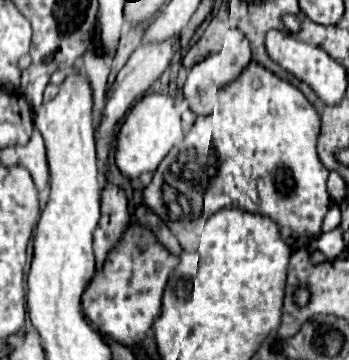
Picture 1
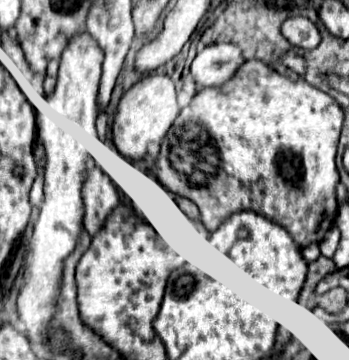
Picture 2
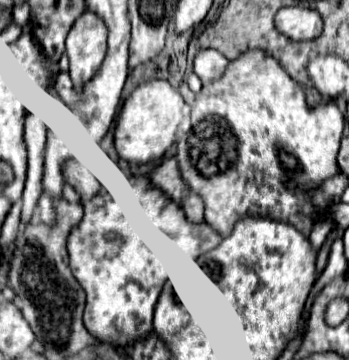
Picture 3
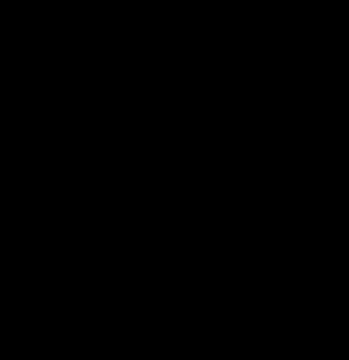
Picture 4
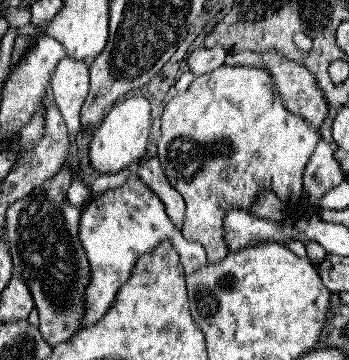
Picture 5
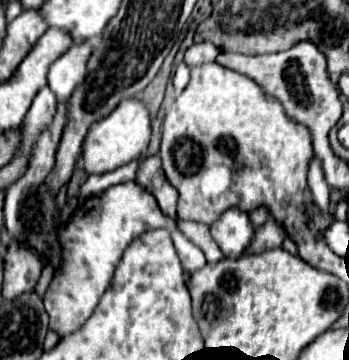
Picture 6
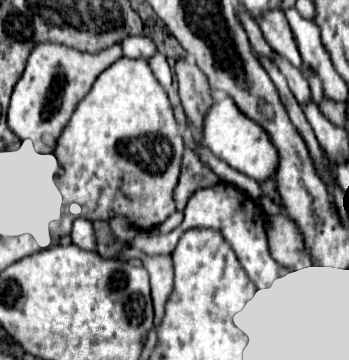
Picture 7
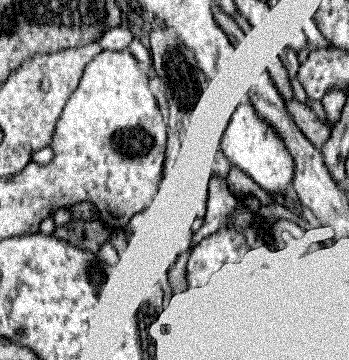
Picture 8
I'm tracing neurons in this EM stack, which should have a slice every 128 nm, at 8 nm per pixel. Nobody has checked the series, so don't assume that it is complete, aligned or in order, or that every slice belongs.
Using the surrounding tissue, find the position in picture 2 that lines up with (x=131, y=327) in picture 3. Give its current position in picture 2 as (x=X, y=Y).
(x=134, y=327)

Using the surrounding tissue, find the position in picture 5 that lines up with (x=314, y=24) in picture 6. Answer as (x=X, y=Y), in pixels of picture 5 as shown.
(x=305, y=11)

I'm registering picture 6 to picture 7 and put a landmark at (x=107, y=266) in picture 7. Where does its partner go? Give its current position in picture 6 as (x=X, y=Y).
(x=240, y=268)

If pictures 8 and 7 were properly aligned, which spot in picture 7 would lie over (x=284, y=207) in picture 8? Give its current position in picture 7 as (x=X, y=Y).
(x=274, y=202)

